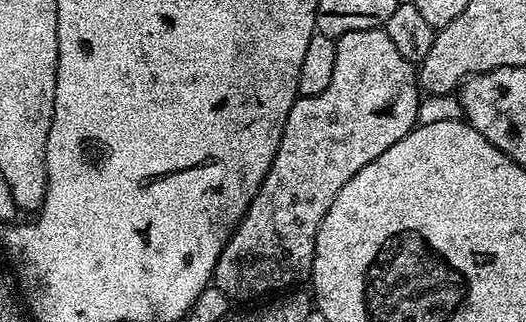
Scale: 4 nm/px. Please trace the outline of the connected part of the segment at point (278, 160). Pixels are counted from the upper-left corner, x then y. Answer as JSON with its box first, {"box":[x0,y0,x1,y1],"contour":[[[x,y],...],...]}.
{"box":[213,29,421,299],"contour":[[[386,29],[340,34],[335,38],[335,51],[337,60],[333,60],[333,80],[329,80],[329,88],[325,88],[325,92],[317,92],[317,96],[296,97],[293,108],[289,108],[279,147],[271,158],[265,180],[217,260],[213,284],[225,292],[228,299],[255,298],[274,290],[286,291],[299,284],[294,282],[302,278],[304,281],[313,264],[317,228],[321,228],[321,220],[325,220],[325,212],[329,212],[329,204],[333,204],[337,192],[341,192],[341,188],[345,188],[348,180],[357,176],[365,164],[377,160],[385,148],[393,148],[397,140],[417,125],[421,101],[417,70],[401,56],[401,52],[397,52]]]}

